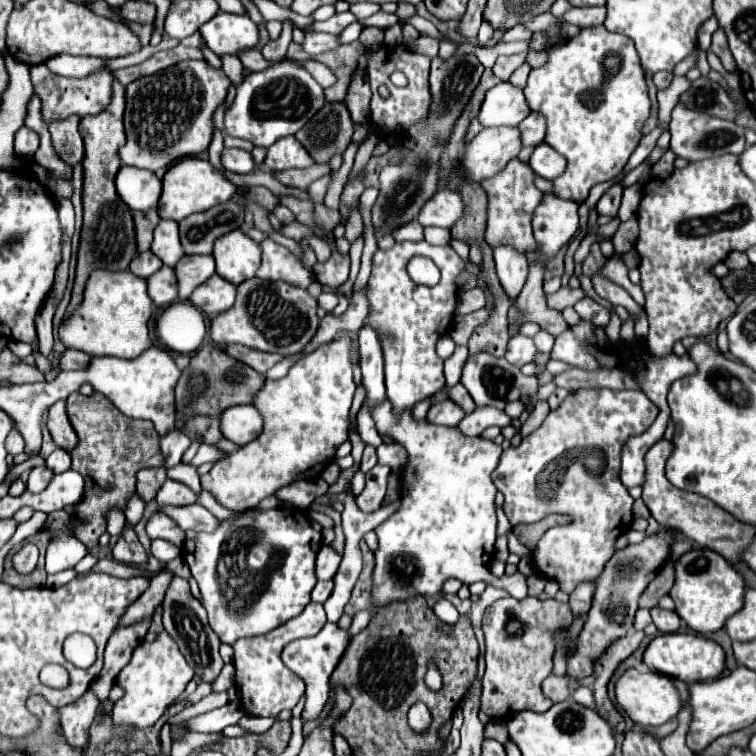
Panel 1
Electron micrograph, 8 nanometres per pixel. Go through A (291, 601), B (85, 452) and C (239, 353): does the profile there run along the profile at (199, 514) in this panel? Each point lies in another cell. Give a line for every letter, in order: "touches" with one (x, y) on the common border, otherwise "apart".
A: touches (209, 532)
B: apart
C: apart

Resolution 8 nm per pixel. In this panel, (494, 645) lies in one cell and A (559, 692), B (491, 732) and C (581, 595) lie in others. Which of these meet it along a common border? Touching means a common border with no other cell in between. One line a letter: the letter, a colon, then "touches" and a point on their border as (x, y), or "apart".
A: touches (543, 692)
B: touches (498, 718)
C: touches (570, 608)

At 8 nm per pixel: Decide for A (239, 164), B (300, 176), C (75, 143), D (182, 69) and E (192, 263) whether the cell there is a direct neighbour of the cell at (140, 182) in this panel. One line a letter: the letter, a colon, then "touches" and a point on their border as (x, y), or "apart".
A: apart
B: apart
C: apart
D: touches (138, 167)
E: apart

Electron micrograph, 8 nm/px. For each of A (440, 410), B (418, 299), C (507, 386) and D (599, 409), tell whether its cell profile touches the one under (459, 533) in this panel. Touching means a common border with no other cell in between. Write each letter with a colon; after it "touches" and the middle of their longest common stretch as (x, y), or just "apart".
A: touches (439, 424)
B: touches (394, 410)
C: apart
D: touches (493, 470)

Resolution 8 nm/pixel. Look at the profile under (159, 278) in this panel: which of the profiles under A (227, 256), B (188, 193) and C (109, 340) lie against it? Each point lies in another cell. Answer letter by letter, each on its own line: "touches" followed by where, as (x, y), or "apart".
A: apart
B: apart
C: touches (147, 288)

